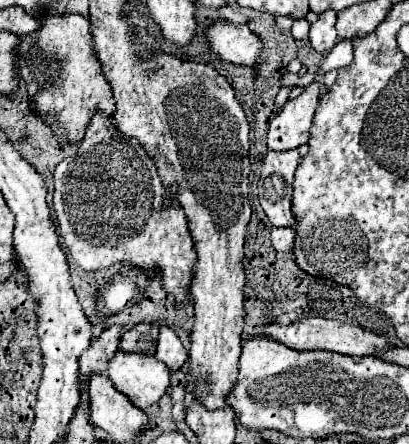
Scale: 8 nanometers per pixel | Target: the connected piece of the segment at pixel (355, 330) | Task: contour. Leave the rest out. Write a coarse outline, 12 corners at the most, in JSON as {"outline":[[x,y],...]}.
{"outline":[[302,318],[264,336],[296,350],[370,356],[390,346],[360,326]]}

